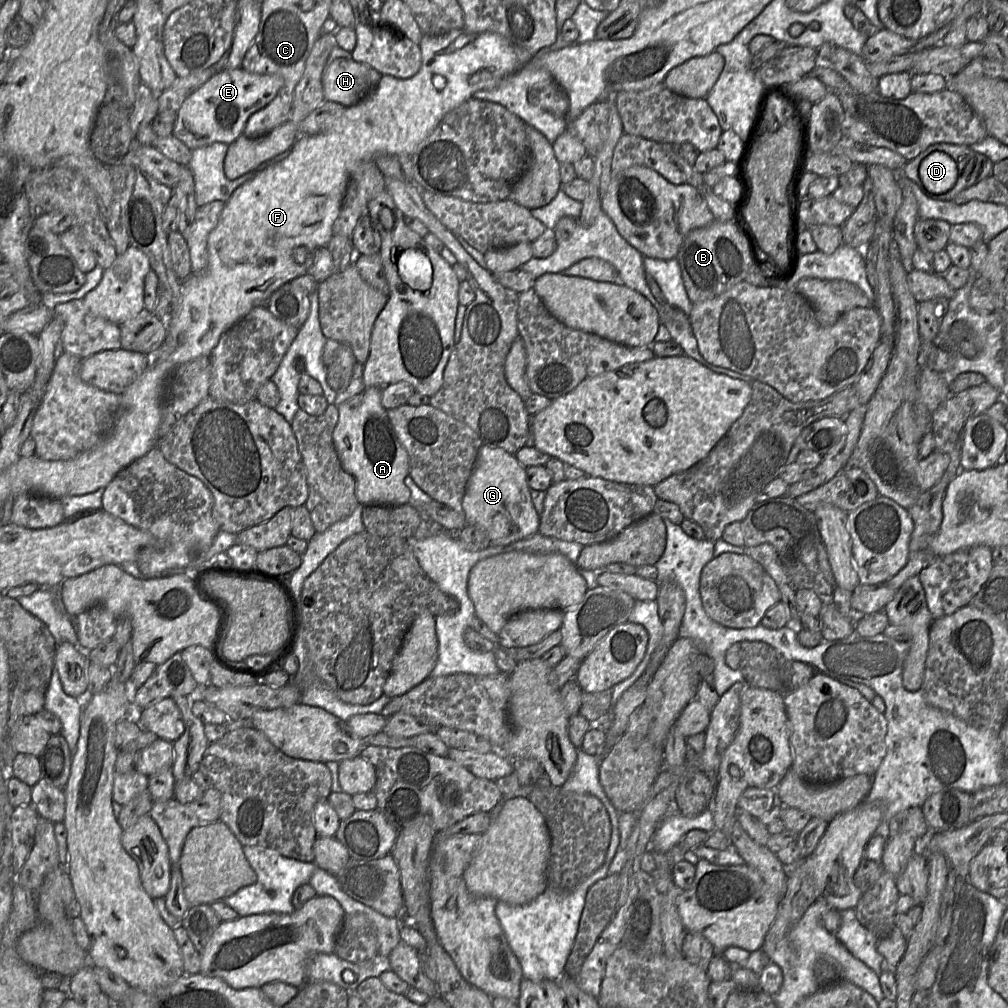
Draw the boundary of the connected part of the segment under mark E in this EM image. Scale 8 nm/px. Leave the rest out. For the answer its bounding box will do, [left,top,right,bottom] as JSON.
[172,69,284,150]

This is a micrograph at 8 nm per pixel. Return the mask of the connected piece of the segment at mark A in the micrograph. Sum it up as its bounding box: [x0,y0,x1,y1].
[333,387,411,506]

